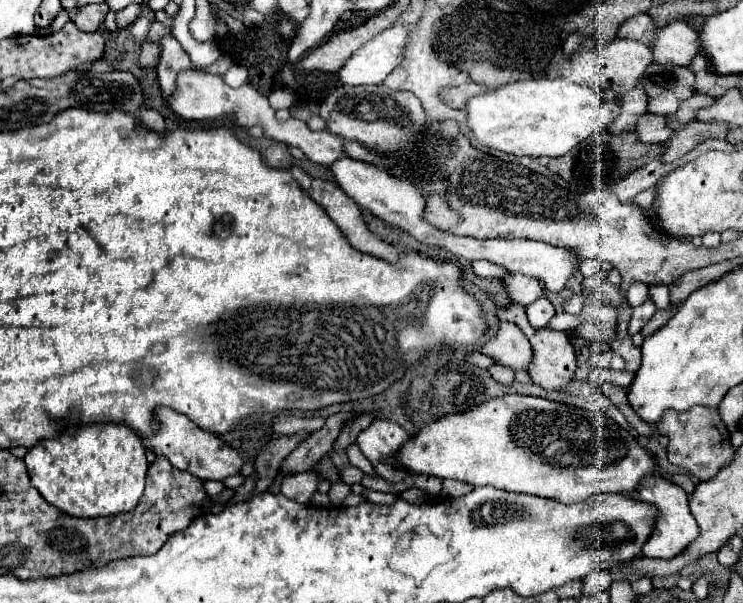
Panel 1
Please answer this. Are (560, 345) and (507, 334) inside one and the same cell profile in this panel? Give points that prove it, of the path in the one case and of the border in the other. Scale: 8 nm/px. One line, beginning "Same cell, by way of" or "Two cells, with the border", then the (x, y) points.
Two cells, with the border (501, 322), (514, 323), (528, 338), (534, 350), (533, 366), (530, 367), (529, 373)

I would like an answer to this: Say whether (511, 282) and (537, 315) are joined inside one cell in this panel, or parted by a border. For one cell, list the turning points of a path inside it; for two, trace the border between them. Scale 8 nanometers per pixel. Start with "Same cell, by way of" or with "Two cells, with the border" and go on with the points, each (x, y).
Two cells, with the border (525, 308), (528, 305), (530, 305), (530, 303), (536, 301), (536, 299), (543, 297)

